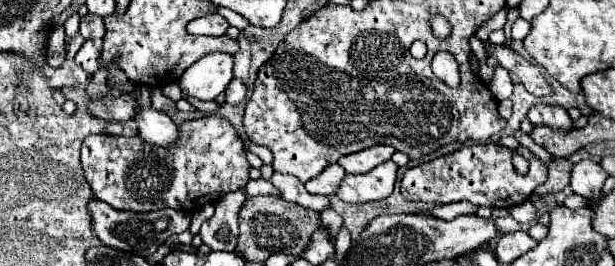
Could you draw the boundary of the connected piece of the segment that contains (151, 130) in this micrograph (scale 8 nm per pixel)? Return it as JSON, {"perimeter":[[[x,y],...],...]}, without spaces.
{"perimeter":[[[140,88],[136,92],[140,100],[140,112],[136,116],[140,138],[146,140],[150,146],[158,148],[172,148],[178,142],[178,126],[174,120],[162,112],[156,112],[150,106],[150,92],[148,88]]]}

